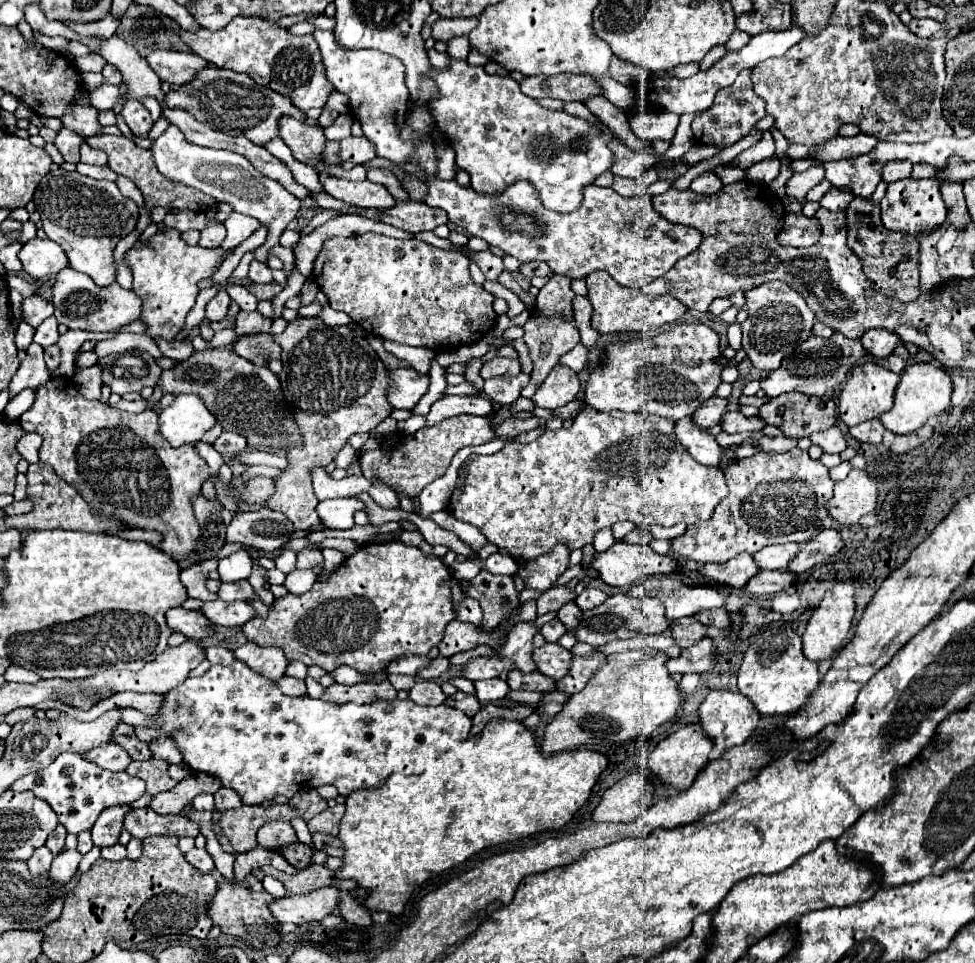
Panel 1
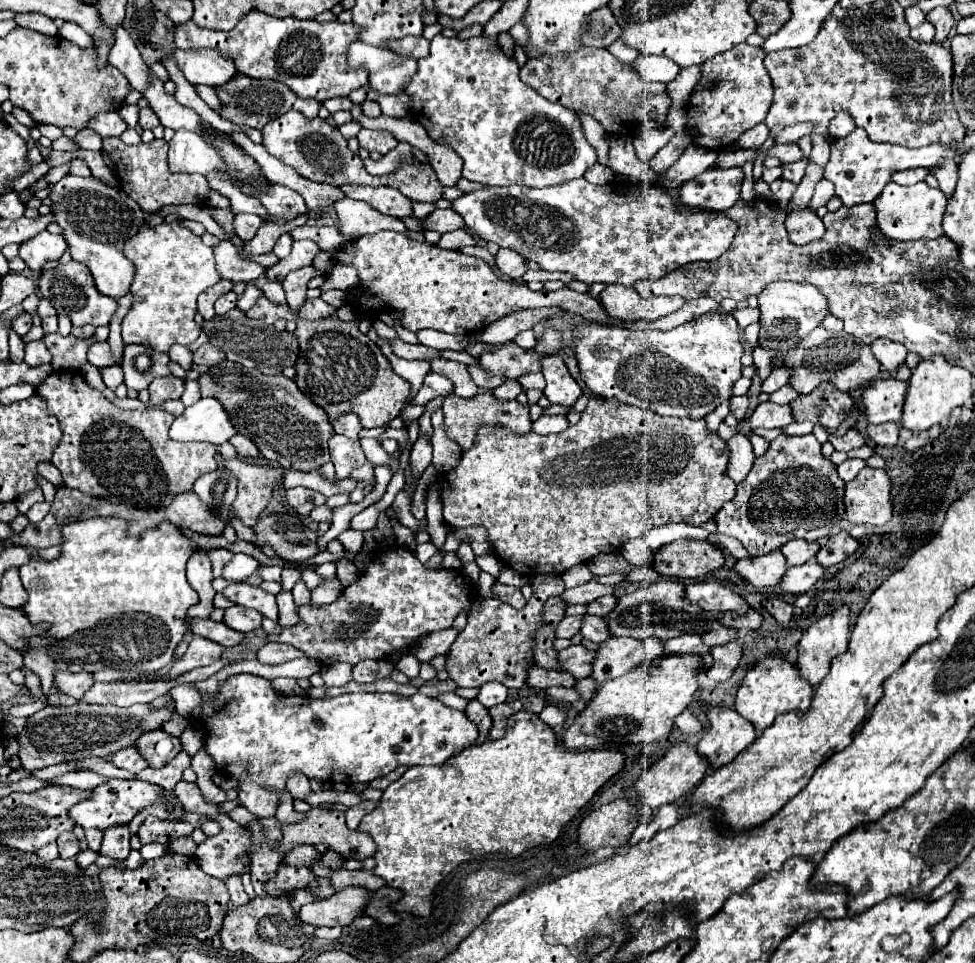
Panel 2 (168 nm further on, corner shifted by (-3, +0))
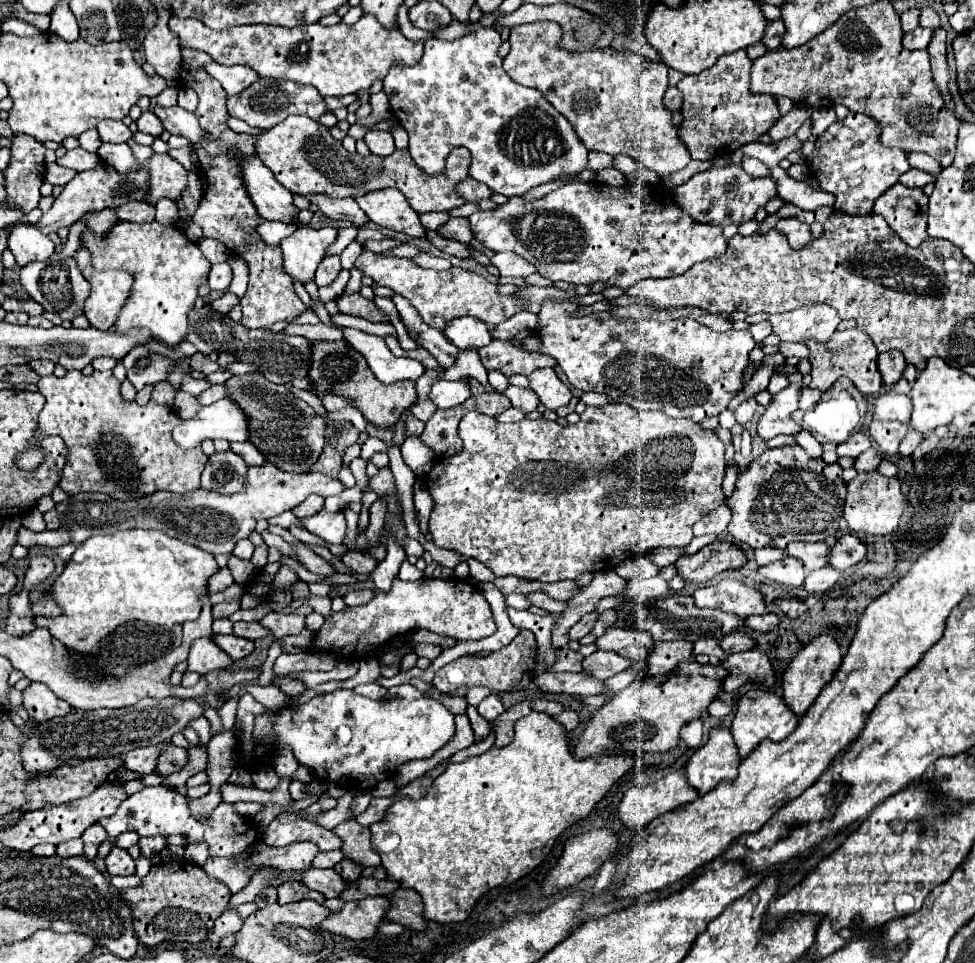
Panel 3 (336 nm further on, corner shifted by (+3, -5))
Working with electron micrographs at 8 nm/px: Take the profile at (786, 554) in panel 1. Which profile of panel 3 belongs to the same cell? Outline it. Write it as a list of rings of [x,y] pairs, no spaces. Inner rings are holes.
[[[793,541],[793,543],[787,545],[787,553],[791,557],[801,559],[805,563],[807,571],[815,571],[815,569],[821,569],[821,567],[829,565],[831,547],[825,541],[819,541],[819,543],[799,543],[799,541]]]

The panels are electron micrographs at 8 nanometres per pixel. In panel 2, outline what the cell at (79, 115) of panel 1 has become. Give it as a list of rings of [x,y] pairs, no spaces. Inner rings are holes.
[[[101,112],[87,122],[87,128],[95,130],[99,136],[105,138],[105,136],[121,136],[127,126],[117,112]]]

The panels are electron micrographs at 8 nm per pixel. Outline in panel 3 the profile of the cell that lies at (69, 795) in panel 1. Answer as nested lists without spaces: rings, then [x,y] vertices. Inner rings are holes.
[[[145,787],[143,791],[129,795],[117,813],[113,817],[101,819],[99,825],[105,827],[109,837],[117,837],[125,831],[135,831],[139,837],[155,837],[155,835],[183,835],[187,837],[187,843],[199,843],[205,841],[209,845],[209,857],[227,857],[227,859],[237,859],[249,847],[253,847],[257,841],[261,841],[261,827],[243,815],[235,811],[233,805],[229,803],[219,803],[211,815],[205,819],[197,819],[191,815],[189,807],[189,797],[183,793],[171,789],[171,787]]]

